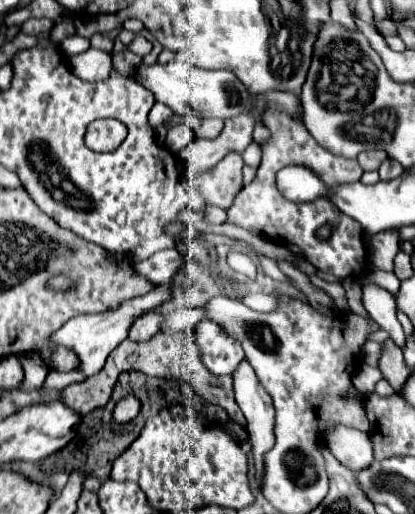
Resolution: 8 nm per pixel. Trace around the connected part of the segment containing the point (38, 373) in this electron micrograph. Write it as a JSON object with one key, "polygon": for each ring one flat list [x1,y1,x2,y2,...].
{"polygon":[[28,353,18,356,24,370,24,379,20,390,38,390,42,387,44,380,44,365,42,359,36,353]]}

